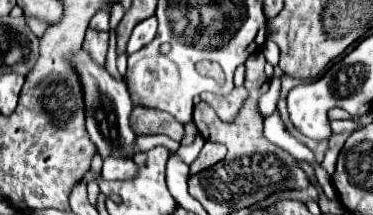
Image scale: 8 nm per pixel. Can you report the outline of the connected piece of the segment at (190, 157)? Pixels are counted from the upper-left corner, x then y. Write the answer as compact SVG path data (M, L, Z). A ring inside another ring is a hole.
M198 134L194 140L194 146L183 146L181 145L177 151L178 156L183 160L187 165L190 165L200 153L202 147L205 144L205 140Z

